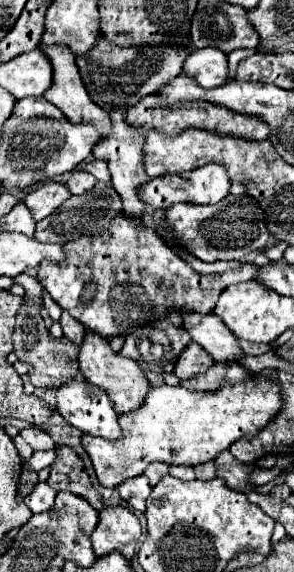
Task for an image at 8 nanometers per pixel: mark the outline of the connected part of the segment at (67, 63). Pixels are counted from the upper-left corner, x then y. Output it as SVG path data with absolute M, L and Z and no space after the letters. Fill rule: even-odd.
M40 47L40 49L48 55L52 67L54 67L54 83L52 83L52 87L44 93L44 97L46 97L50 103L54 103L54 105L68 117L70 123L90 123L90 125L94 125L94 127L98 129L100 139L108 137L110 131L112 131L110 115L108 115L104 109L100 109L96 103L92 103L92 99L88 97L86 87L84 87L84 83L82 83L82 79L80 79L78 67L76 67L76 63L74 63L74 55L68 53L68 49L64 49L64 47L58 47L58 49L56 49L56 47Z

